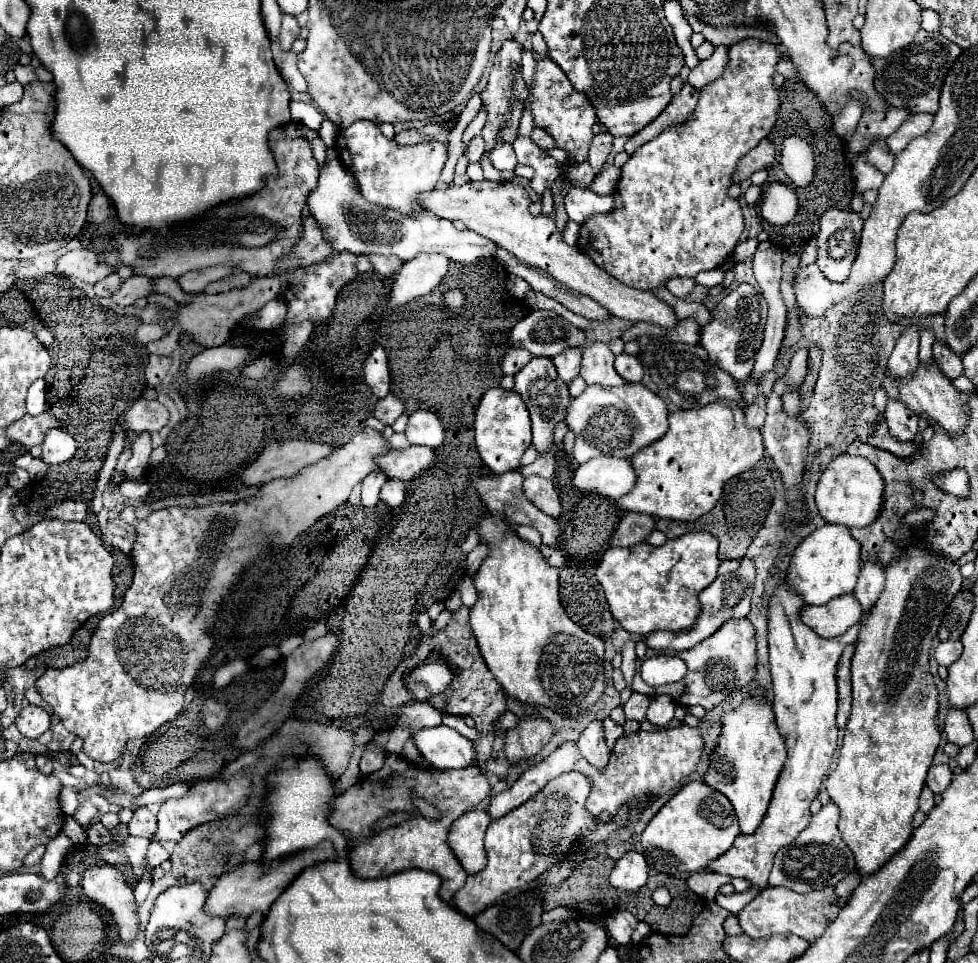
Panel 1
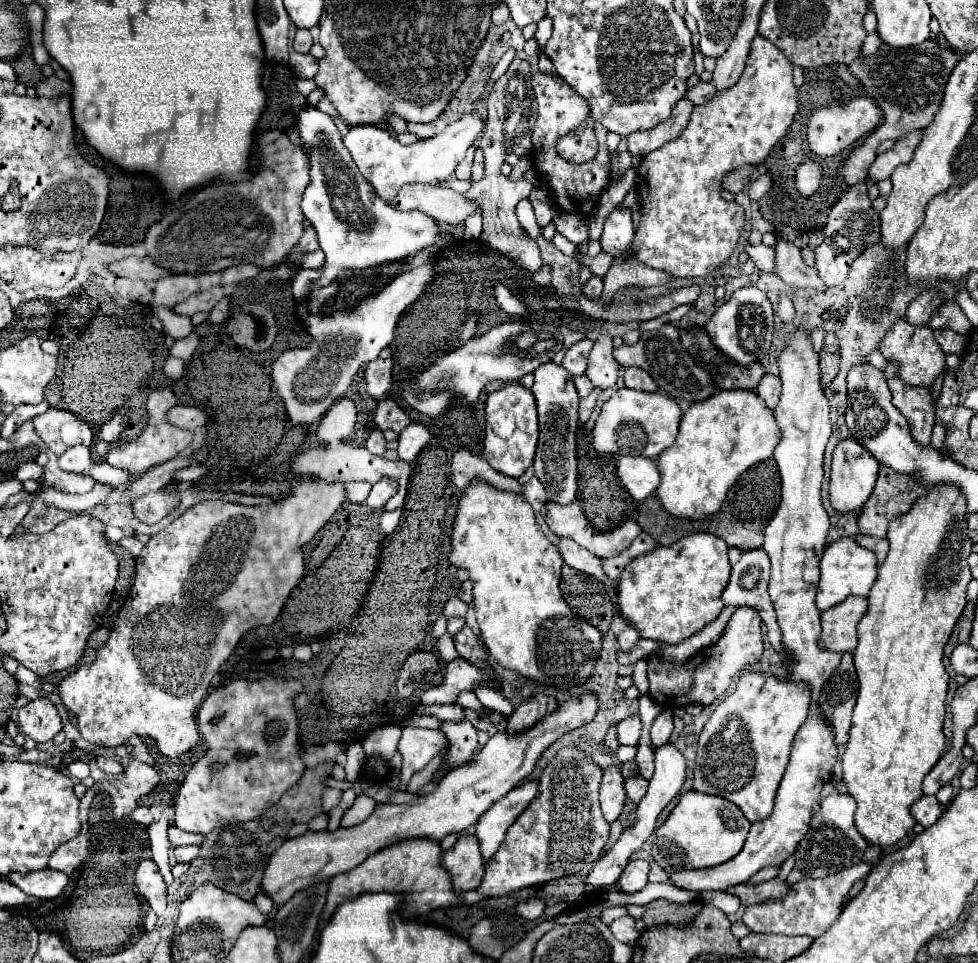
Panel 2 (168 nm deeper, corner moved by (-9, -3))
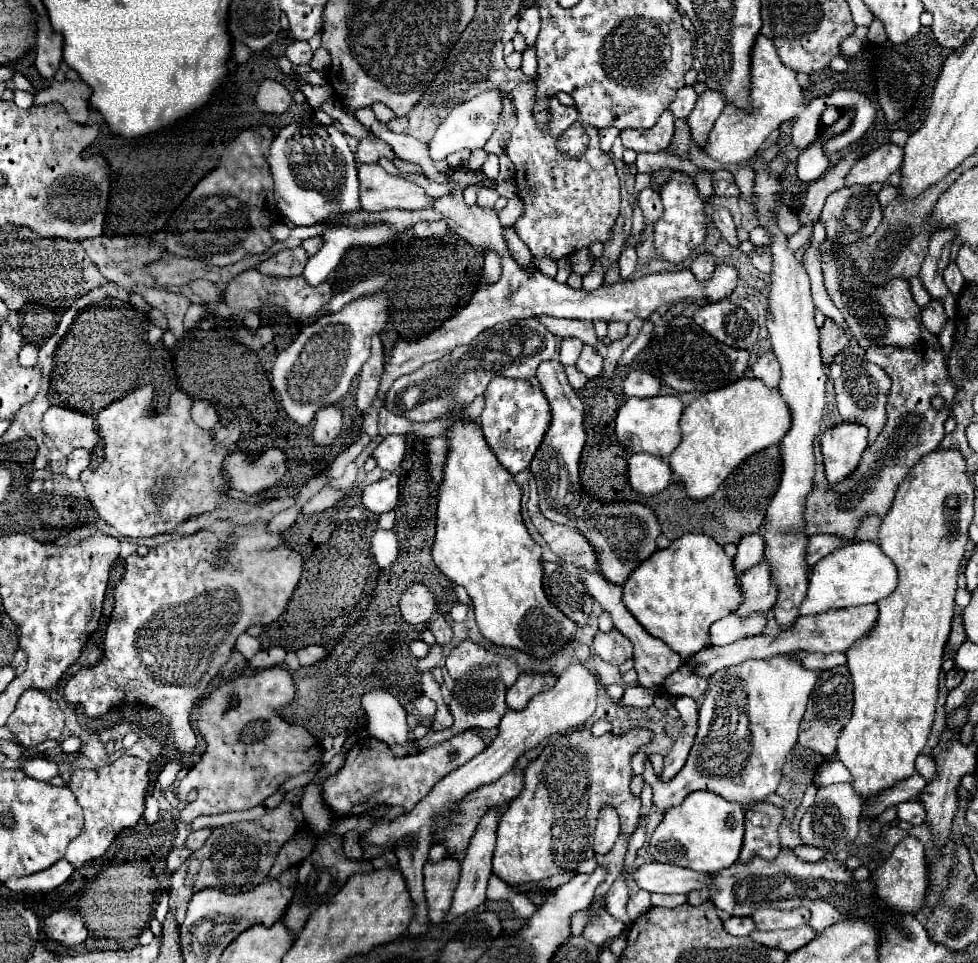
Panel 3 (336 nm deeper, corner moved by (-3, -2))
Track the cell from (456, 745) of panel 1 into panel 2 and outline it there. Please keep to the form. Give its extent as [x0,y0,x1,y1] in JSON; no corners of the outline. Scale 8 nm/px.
[398,726,448,788]

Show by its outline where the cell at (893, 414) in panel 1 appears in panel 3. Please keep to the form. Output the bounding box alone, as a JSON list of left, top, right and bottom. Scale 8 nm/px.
[804,339,956,541]

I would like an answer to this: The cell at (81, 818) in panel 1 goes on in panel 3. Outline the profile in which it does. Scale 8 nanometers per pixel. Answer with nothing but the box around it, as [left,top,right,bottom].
[66,757,148,869]

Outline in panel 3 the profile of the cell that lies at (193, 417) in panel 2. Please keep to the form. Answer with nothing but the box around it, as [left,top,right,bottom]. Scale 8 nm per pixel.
[192,401,220,429]

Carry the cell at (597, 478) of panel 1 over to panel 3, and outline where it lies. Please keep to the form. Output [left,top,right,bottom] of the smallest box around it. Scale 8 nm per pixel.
[628,453,674,495]

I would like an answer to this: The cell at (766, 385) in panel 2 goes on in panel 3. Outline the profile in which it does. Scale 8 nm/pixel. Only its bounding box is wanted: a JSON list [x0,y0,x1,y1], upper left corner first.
[752,351,780,387]

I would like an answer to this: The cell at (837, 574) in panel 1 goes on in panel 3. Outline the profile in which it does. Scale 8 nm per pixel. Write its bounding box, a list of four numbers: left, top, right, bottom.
[800,541,898,615]

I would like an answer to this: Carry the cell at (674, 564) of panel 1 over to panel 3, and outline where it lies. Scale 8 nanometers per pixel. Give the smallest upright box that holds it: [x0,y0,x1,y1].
[622,533,742,661]

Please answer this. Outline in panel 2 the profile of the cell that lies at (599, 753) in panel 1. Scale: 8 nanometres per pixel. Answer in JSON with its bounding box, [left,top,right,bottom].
[600,766,626,822]

